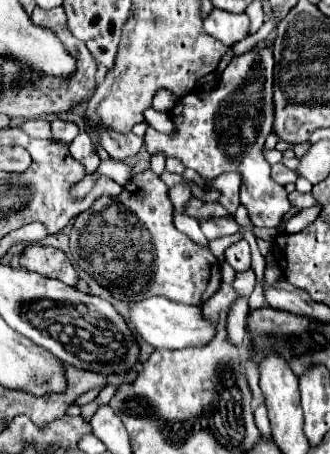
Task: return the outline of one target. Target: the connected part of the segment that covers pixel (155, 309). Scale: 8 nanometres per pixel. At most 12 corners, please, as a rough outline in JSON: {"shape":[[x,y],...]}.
{"shape":[[149,297],[131,327],[155,349],[203,347],[217,323],[201,307]]}

